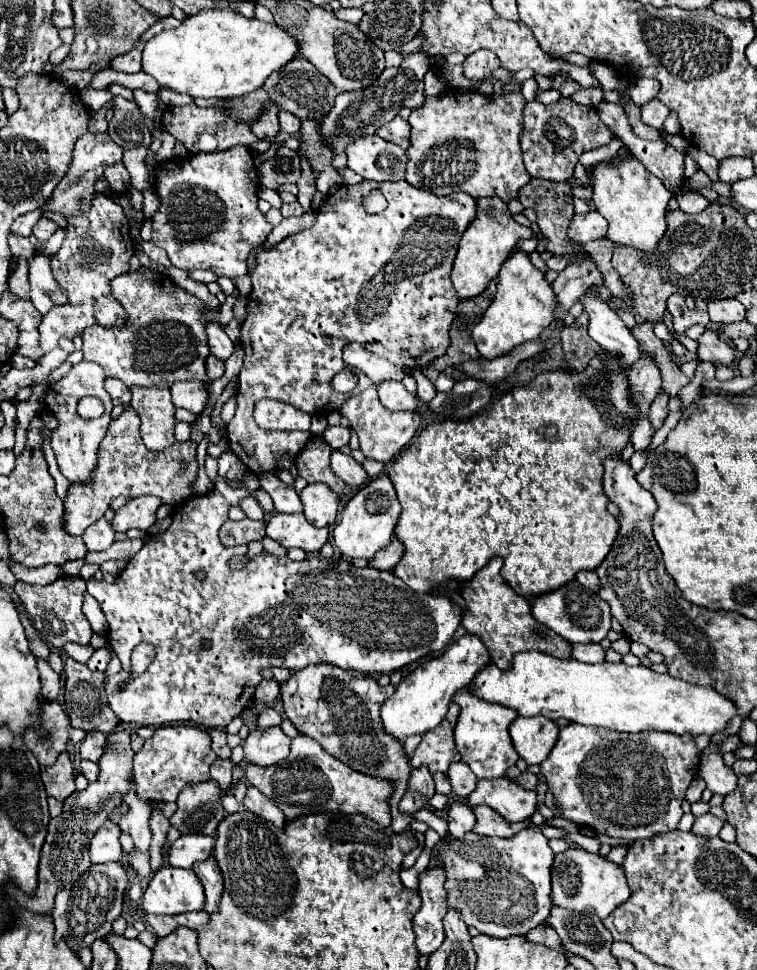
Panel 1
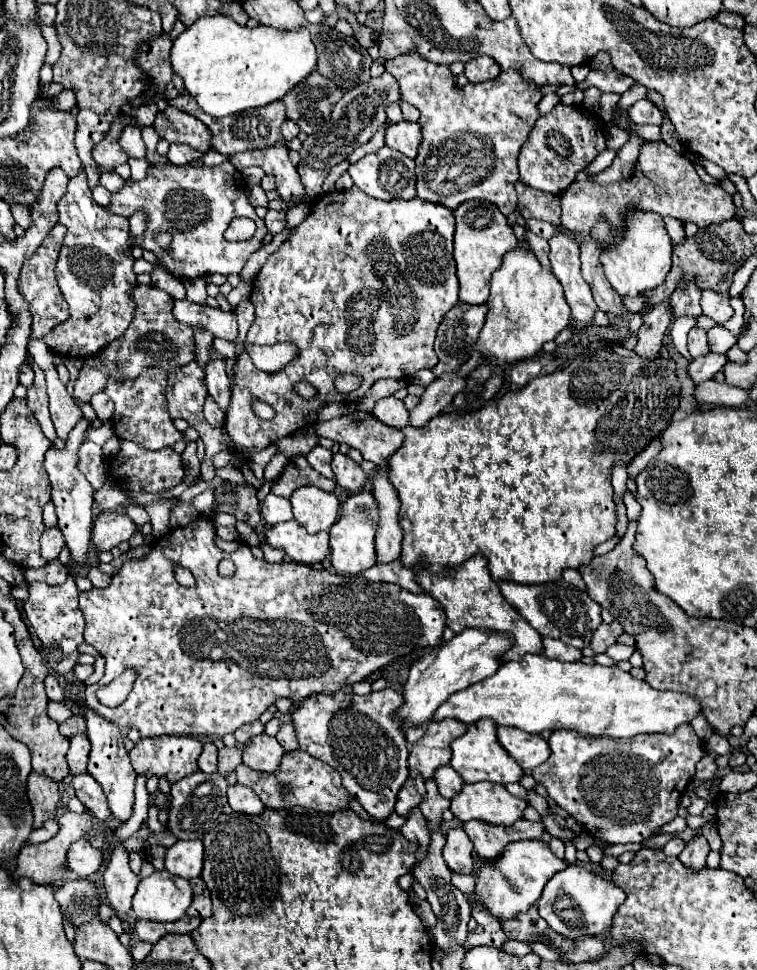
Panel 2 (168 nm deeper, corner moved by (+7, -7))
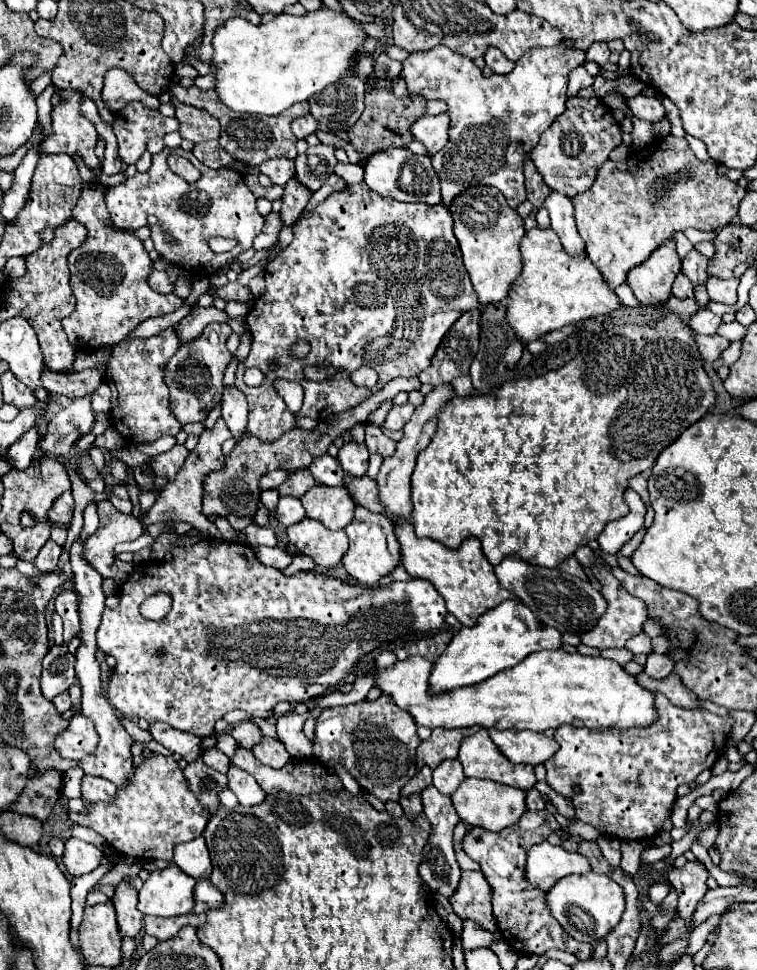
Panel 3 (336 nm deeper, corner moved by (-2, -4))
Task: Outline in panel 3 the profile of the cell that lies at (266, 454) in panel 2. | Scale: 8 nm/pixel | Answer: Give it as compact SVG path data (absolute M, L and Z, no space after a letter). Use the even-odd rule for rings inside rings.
M267 489L267 491L261 493L261 503L269 509L269 513L275 511L275 507L277 507L277 499L279 499L277 489Z

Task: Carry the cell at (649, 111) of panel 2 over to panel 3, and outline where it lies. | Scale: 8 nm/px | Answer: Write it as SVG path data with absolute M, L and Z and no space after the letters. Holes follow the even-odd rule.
M637 95L637 97L627 101L627 107L635 117L639 117L643 121L649 121L649 123L657 123L665 117L665 107L657 97Z

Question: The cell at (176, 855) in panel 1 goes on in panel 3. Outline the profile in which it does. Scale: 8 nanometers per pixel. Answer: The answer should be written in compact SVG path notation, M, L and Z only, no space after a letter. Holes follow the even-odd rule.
M203 835L175 847L175 865L195 879L211 875L211 857Z

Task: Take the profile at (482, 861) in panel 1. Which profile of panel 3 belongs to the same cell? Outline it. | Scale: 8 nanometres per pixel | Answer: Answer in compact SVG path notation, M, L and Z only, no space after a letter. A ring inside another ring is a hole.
M543 841L539 845L533 845L527 853L527 867L525 867L525 879L537 887L537 889L551 889L559 879L571 875L571 873L587 873L589 861L581 857L579 853L569 853L563 847L551 845L549 841Z

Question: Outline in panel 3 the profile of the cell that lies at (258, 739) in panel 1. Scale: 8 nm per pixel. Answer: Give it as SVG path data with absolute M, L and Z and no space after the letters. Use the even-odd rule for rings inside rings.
M263 737L251 751L263 765L269 765L273 769L281 769L291 759L285 745L273 737Z

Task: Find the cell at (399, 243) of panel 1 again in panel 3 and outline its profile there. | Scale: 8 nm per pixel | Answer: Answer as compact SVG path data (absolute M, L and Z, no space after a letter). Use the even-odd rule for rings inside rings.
M357 183L329 195L311 213L303 213L293 233L293 241L265 267L267 289L253 303L247 315L251 353L237 367L235 379L235 385L245 393L249 403L247 433L267 443L295 429L301 417L317 421L329 419L329 415L357 407L391 379L417 377L421 371L431 367L443 335L451 329L457 317L479 307L467 269L463 267L459 241L453 235L453 217L445 205L401 203L377 195L365 183ZM297 339L309 341L309 357L293 359L289 355L289 347ZM305 365L335 367L337 373L323 381L311 381L303 373ZM361 365L371 365L379 373L379 381L373 389L355 387L349 381L349 375ZM243 367L259 367L267 381L259 387L247 387L241 379ZM277 377L297 381L305 389L305 401L299 413L291 413L285 401L271 387L271 381Z

